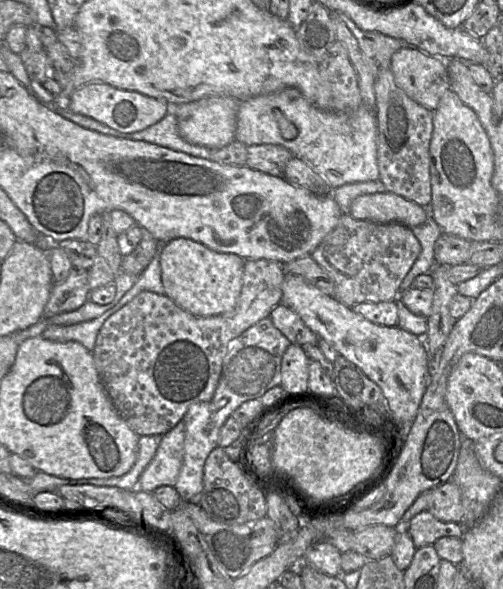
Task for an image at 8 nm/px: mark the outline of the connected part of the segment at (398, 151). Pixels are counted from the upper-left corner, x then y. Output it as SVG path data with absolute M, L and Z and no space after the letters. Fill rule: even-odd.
M390 68L375 77L377 120L377 162L379 180L386 190L406 198L430 212L432 199L429 146L433 131L433 111L421 106L397 86Z

